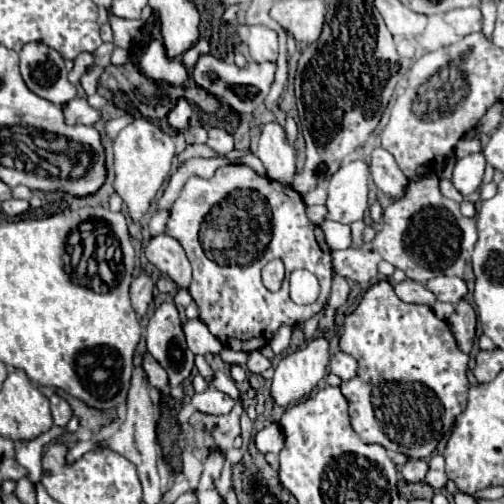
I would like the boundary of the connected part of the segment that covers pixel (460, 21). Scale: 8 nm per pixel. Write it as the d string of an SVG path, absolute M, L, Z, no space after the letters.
M477 7L449 11L445 15L445 21L455 29L457 35L469 35L469 33L481 31L481 25L483 25L483 17Z

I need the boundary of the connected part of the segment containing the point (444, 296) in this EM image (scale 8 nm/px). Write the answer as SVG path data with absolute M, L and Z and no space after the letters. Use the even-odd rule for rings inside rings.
M439 275L435 279L429 279L425 287L429 291L433 291L439 301L453 303L453 305L459 303L459 299L463 299L465 293L467 293L467 285L465 285L463 279L459 279L459 277L447 277L447 275Z

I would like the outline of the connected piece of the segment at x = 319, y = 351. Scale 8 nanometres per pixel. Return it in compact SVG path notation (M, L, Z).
M317 337L305 349L285 355L275 367L271 379L271 397L275 405L289 407L307 397L325 377L329 365L329 343Z

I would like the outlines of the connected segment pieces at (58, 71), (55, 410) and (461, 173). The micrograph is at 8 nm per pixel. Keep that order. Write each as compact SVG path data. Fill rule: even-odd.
M27 43L21 49L21 75L25 85L39 97L61 105L71 101L77 91L67 79L63 57L45 43Z
M51 395L49 401L51 401L51 413L53 413L55 425L63 425L65 427L69 423L71 415L73 415L69 403L63 397L59 397L59 395Z
M471 153L463 159L457 161L453 175L451 175L451 183L453 187L463 195L471 195L481 187L481 179L483 179L483 169L485 169L485 159L483 153Z

